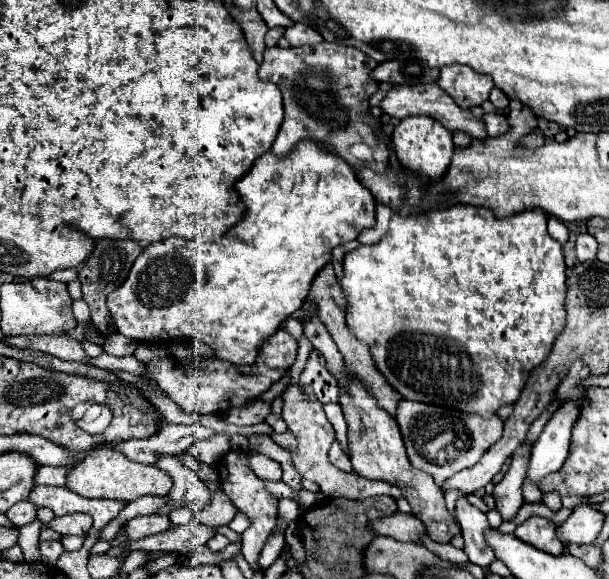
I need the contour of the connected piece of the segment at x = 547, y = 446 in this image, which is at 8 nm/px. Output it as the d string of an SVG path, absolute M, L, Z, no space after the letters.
M563 404L557 412L553 412L551 420L545 424L541 436L531 448L527 480L539 488L545 476L559 472L567 458L571 428L575 418L579 416L579 408L575 404Z

